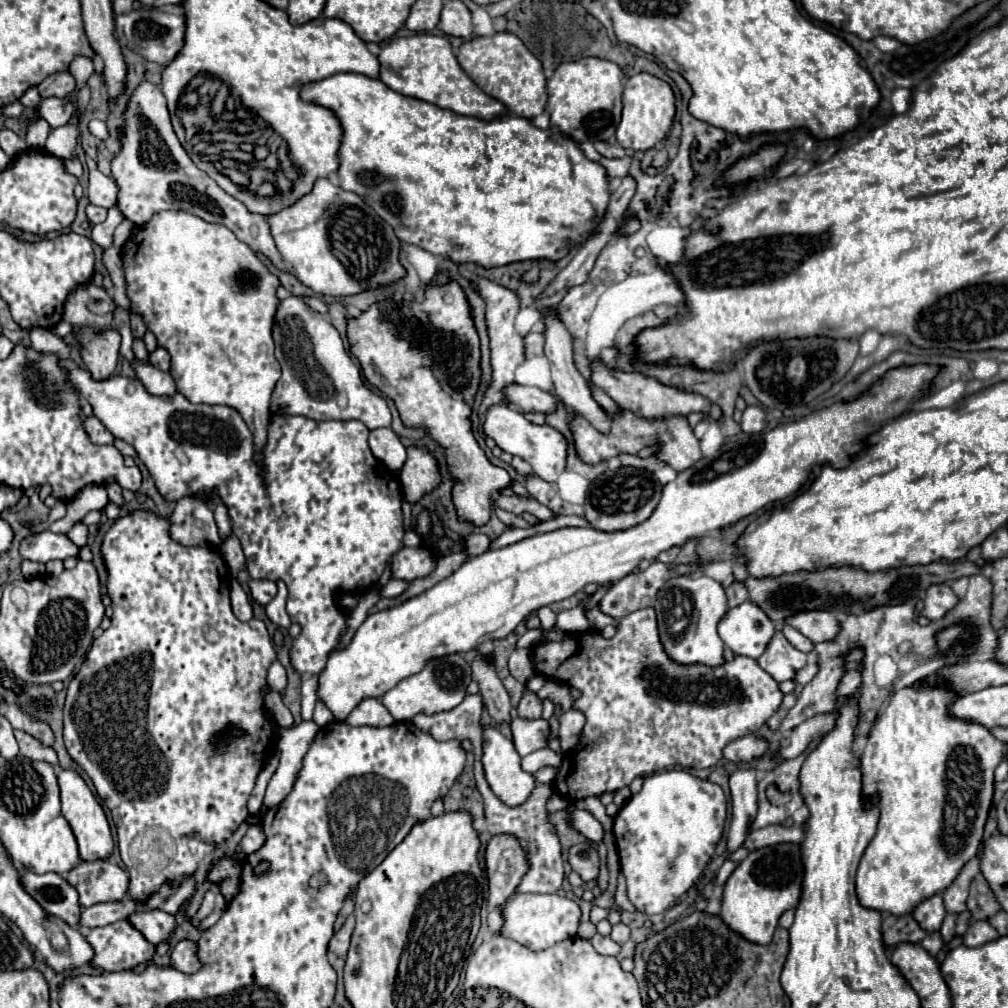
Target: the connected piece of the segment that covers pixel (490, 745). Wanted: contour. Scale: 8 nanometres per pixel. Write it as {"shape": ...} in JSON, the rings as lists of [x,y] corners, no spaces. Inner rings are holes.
{"shape":[[[484,726],[484,730],[482,730],[482,766],[484,766],[486,782],[490,784],[490,790],[504,804],[510,804],[510,806],[522,804],[526,800],[526,796],[530,796],[530,788],[534,788],[534,784],[536,784],[534,776],[520,768],[520,756],[514,750],[512,740],[506,738],[494,726]]]}

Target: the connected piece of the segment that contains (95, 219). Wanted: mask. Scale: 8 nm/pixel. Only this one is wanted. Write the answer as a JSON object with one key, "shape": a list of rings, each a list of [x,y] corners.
{"shape":[[[88,206],[86,208],[86,214],[88,214],[88,220],[90,220],[90,224],[100,224],[100,222],[104,222],[106,220],[106,216],[108,216],[108,210],[106,208],[98,208],[98,206]]]}

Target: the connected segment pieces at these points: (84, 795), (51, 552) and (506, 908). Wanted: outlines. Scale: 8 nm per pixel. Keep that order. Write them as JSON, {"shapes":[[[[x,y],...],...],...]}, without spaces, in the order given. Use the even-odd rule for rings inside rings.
{"shapes":[[[[62,770],[58,774],[58,784],[60,784],[60,796],[62,796],[62,814],[70,822],[70,828],[78,840],[80,848],[80,858],[94,862],[94,860],[108,860],[108,856],[114,852],[114,840],[110,832],[110,824],[106,818],[104,808],[98,804],[94,794],[90,792],[88,784],[82,780],[80,774],[74,770]]],[[[40,532],[28,534],[20,542],[20,554],[26,560],[34,562],[48,562],[48,560],[64,560],[68,556],[78,556],[78,546],[74,546],[64,534],[54,532]]],[[[516,892],[502,906],[502,926],[500,936],[514,940],[530,950],[546,950],[560,940],[574,938],[580,922],[580,908],[576,902],[562,898],[558,894],[524,894]]]]}

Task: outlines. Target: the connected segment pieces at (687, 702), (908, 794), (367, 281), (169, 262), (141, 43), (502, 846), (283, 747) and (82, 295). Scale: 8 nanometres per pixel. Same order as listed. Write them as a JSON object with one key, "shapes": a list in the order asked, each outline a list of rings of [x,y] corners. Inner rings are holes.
{"shapes":[[[[642,608],[620,618],[612,638],[604,638],[596,630],[586,630],[566,632],[564,638],[556,642],[544,640],[532,648],[532,664],[536,674],[564,682],[582,692],[572,708],[584,712],[586,724],[578,746],[562,758],[552,782],[554,792],[572,802],[588,796],[602,796],[604,792],[616,792],[630,786],[636,776],[650,776],[672,766],[710,768],[722,758],[722,748],[728,742],[754,734],[766,724],[782,704],[784,696],[776,680],[748,656],[734,656],[720,666],[678,664],[672,660],[660,642],[654,608]]],[[[920,678],[914,684],[896,690],[890,696],[886,710],[874,722],[860,758],[864,794],[880,796],[878,830],[860,860],[856,876],[856,894],[866,908],[880,912],[888,910],[898,916],[912,912],[912,908],[926,900],[926,896],[934,896],[934,892],[948,888],[960,868],[978,850],[992,804],[994,770],[1004,752],[1002,742],[996,740],[986,726],[956,718],[948,712],[950,704],[958,698],[960,694],[956,690],[928,684],[926,678]]],[[[322,178],[314,184],[312,192],[300,198],[294,206],[268,216],[270,232],[282,258],[294,266],[296,278],[322,296],[352,296],[364,290],[376,290],[390,286],[406,276],[406,268],[400,264],[400,240],[392,226],[384,222],[358,194],[346,192],[332,180]]],[[[180,210],[158,212],[150,222],[140,226],[124,244],[122,264],[132,302],[130,312],[138,310],[158,344],[170,352],[170,374],[176,382],[176,390],[192,404],[226,404],[238,410],[254,436],[254,460],[262,466],[268,440],[268,406],[282,374],[274,358],[272,342],[272,320],[278,306],[276,288],[280,286],[278,278],[272,276],[250,246],[238,240],[226,226],[204,222]]],[[[138,8],[132,10],[130,14],[118,14],[116,16],[116,36],[122,46],[132,48],[140,56],[144,56],[150,62],[156,64],[170,64],[182,50],[184,46],[184,36],[186,36],[186,18],[184,12],[166,12],[158,8]]],[[[496,834],[486,846],[486,874],[488,874],[488,906],[502,906],[530,870],[528,852],[518,838]]],[[[312,720],[302,722],[290,730],[282,730],[282,728],[278,730],[280,764],[268,784],[264,806],[256,816],[262,816],[266,808],[272,808],[274,804],[282,802],[282,796],[290,792],[290,784],[294,784],[294,776],[298,774],[298,768],[302,766],[302,756],[308,752],[310,740],[316,736],[316,732],[318,732],[318,726]]],[[[86,284],[86,288],[78,288],[78,292],[66,300],[66,312],[62,320],[74,328],[96,328],[104,332],[112,328],[114,310],[116,304],[104,288]]]]}

